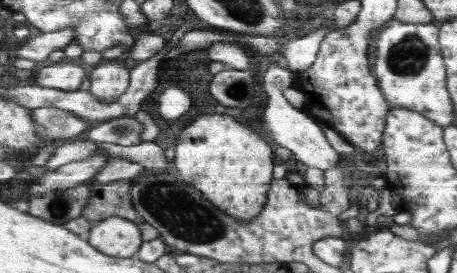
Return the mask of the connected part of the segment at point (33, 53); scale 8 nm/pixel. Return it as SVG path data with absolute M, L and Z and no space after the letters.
M68 26L64 29L42 32L31 35L20 42L20 47L16 49L18 59L31 59L44 61L54 50L64 50L64 48L74 39L74 26Z

